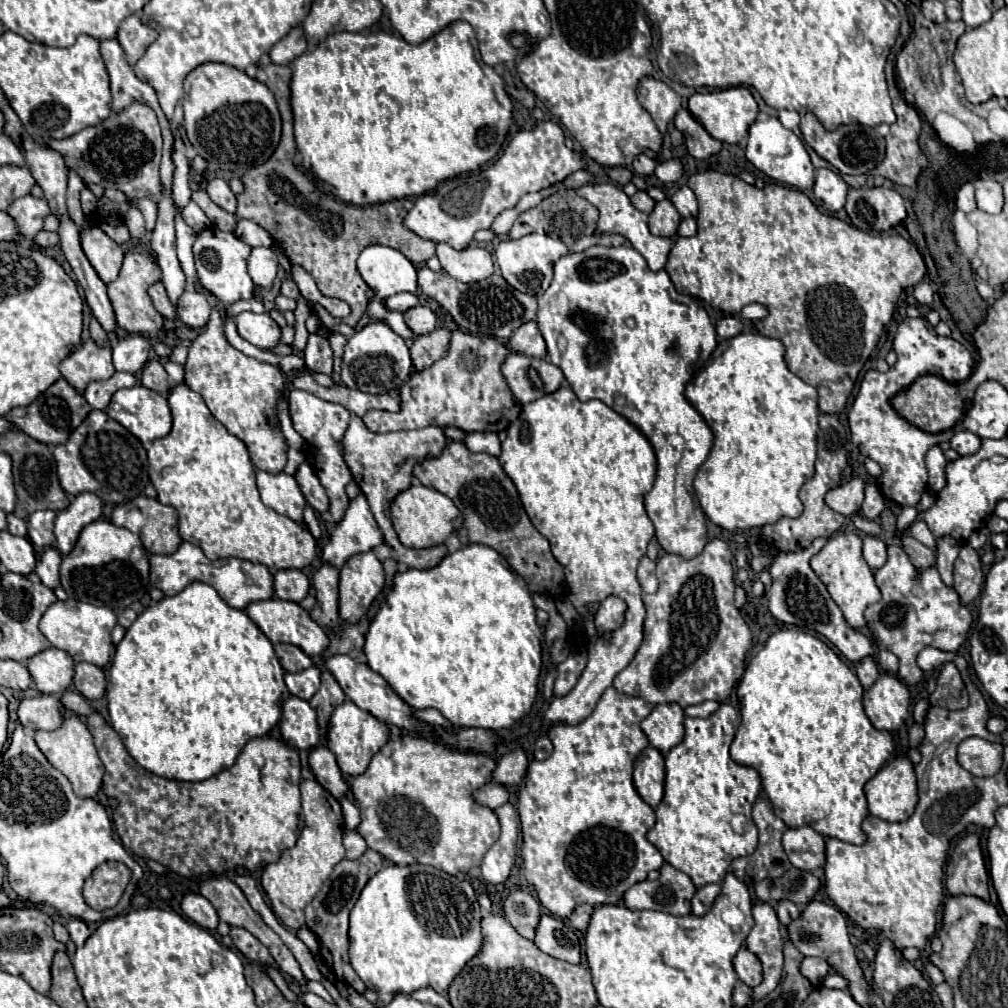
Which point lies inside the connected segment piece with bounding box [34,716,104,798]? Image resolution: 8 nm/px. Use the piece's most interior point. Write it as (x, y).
(70, 749)

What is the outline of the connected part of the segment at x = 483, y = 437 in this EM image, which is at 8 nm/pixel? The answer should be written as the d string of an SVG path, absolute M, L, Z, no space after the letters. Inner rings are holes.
M470 432L466 434L466 446L472 452L486 452L500 456L500 440L494 432Z

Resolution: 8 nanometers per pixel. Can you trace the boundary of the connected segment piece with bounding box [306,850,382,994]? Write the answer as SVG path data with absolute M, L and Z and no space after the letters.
M366 850L364 856L358 860L342 860L338 866L334 866L332 876L328 878L328 884L322 886L322 890L314 896L310 906L306 906L306 926L318 936L320 940L320 956L324 964L334 972L334 976L352 986L358 994L366 992L364 982L358 978L358 974L352 970L350 960L348 960L348 914L354 908L360 890L366 886L366 882L380 872L382 868L382 856L374 850Z

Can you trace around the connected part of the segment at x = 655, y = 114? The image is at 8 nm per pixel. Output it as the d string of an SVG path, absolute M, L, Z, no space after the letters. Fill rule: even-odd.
M642 78L638 84L638 102L652 116L660 134L666 136L676 112L680 110L682 98L662 80Z

